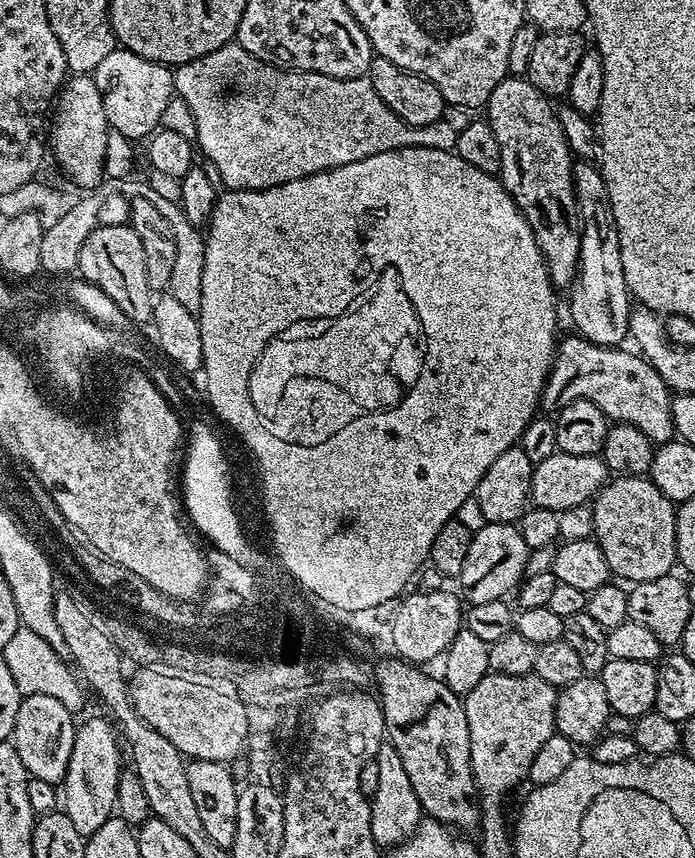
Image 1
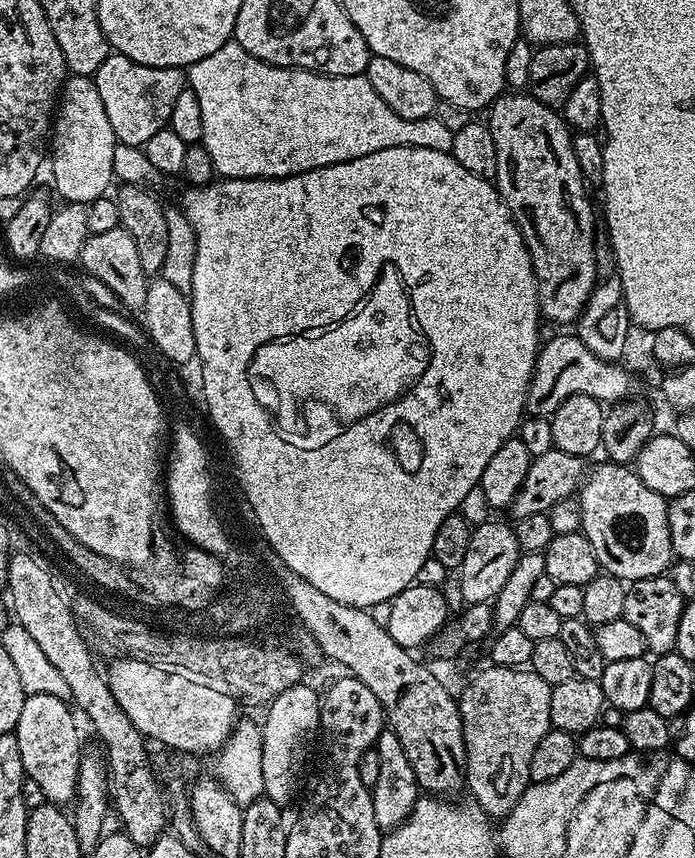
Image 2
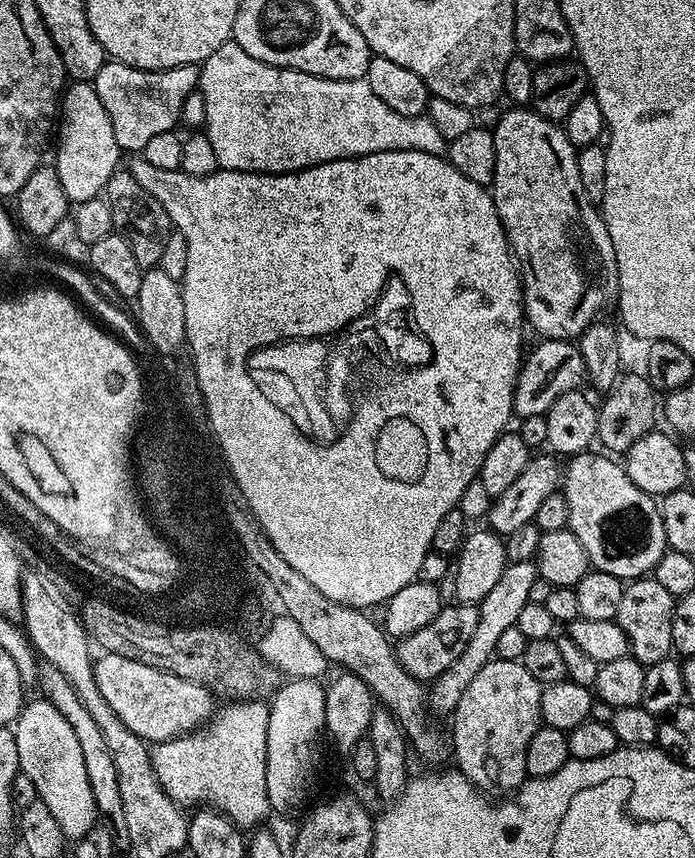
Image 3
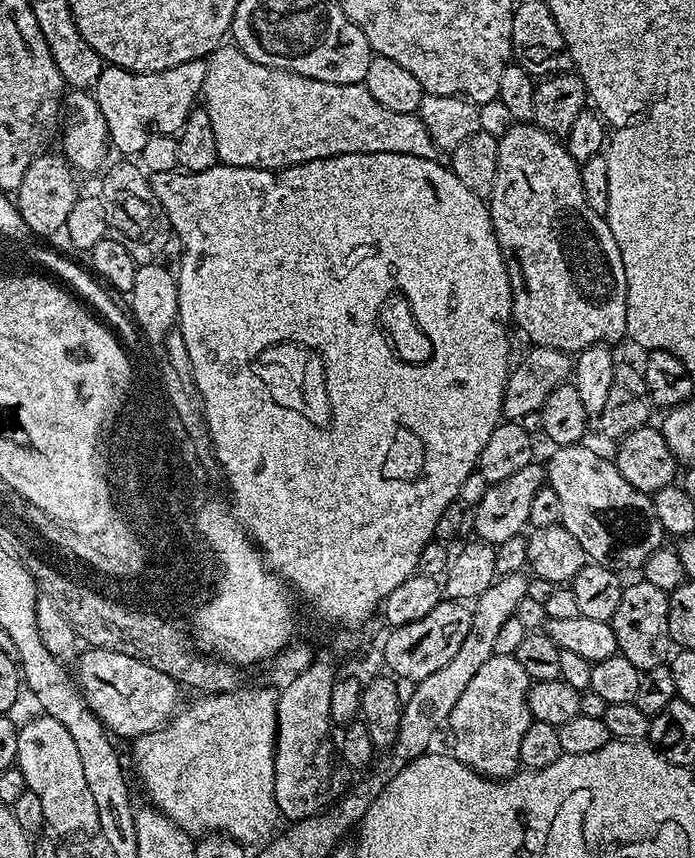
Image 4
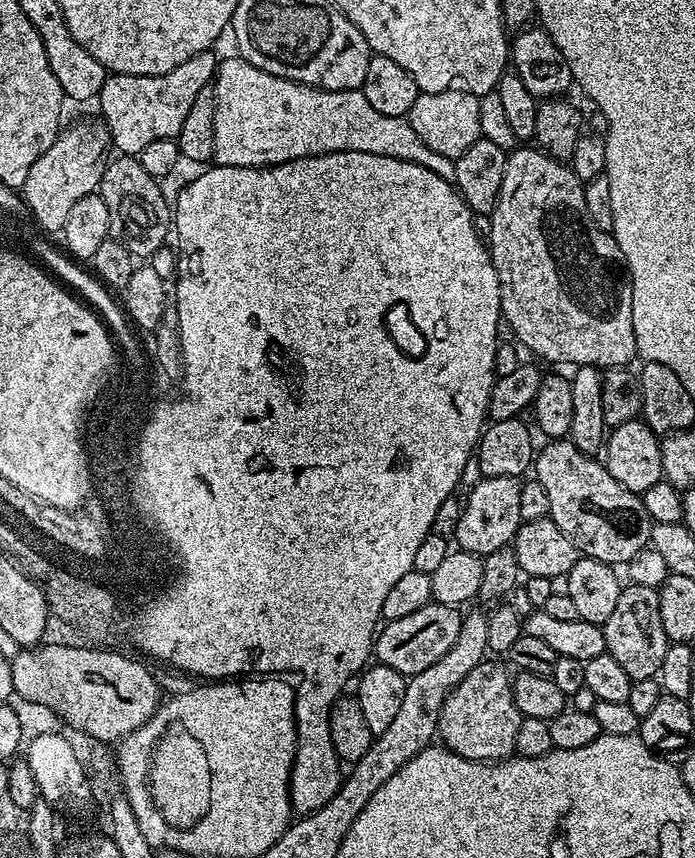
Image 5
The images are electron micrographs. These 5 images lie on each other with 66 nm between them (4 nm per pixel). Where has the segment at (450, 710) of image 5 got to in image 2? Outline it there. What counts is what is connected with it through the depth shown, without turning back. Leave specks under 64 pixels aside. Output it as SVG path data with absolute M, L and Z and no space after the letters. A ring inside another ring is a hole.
M487 667L458 696L464 735L464 770L467 791L472 791L471 799L489 820L502 822L527 790L534 750L552 728L552 685L542 682L542 678L527 667Z

